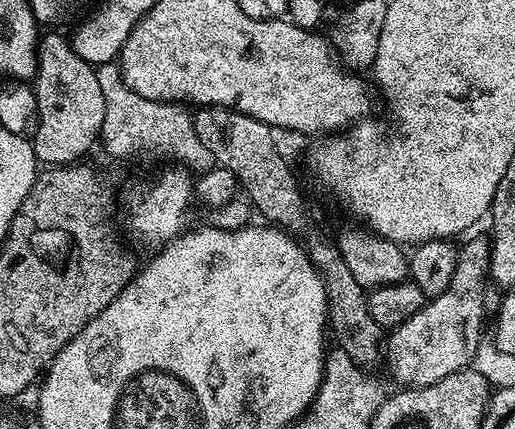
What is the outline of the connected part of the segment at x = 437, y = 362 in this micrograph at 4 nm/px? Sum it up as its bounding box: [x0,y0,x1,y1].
[384,234,492,388]

